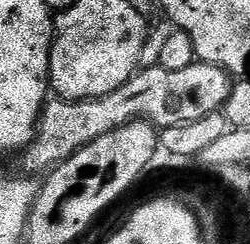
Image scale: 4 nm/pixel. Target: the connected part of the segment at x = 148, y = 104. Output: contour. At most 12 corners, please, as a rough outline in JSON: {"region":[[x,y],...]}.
{"region":[[145,65],[97,99],[40,108],[34,163],[52,168],[130,121],[157,129],[216,112],[225,68]]}

